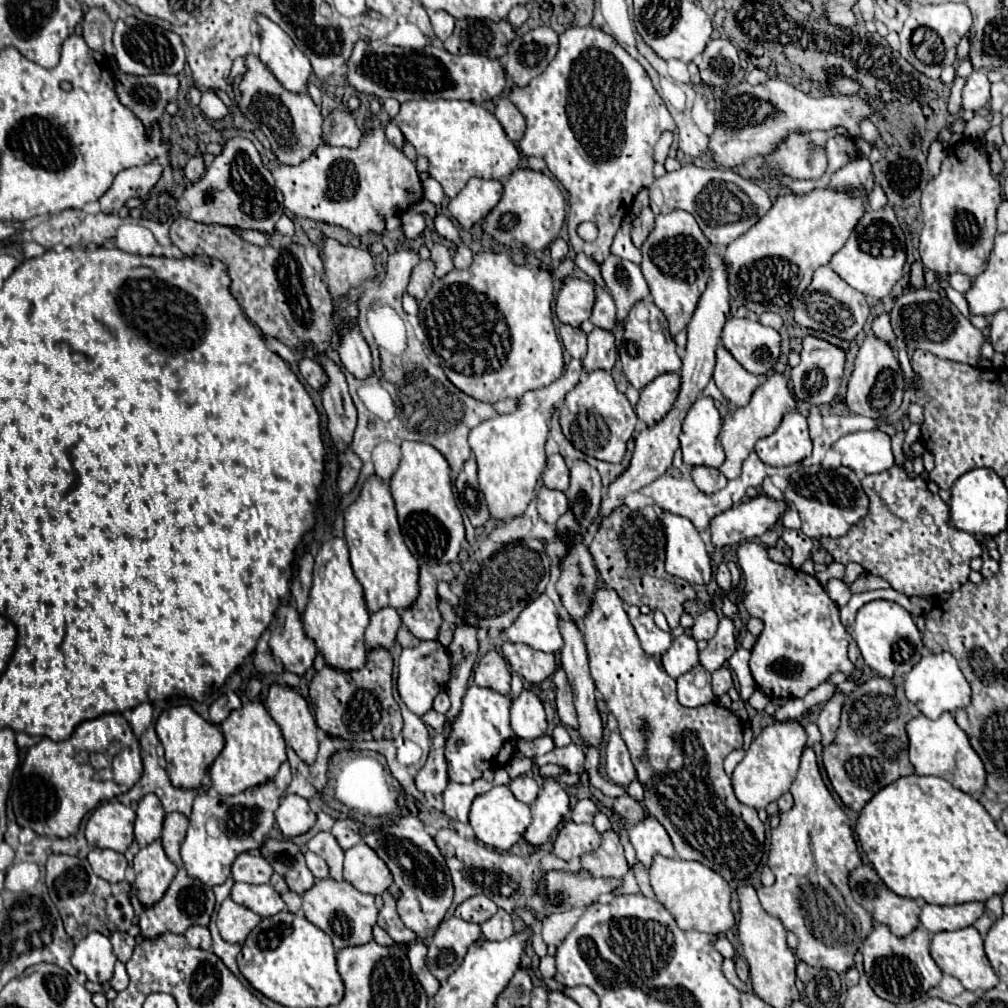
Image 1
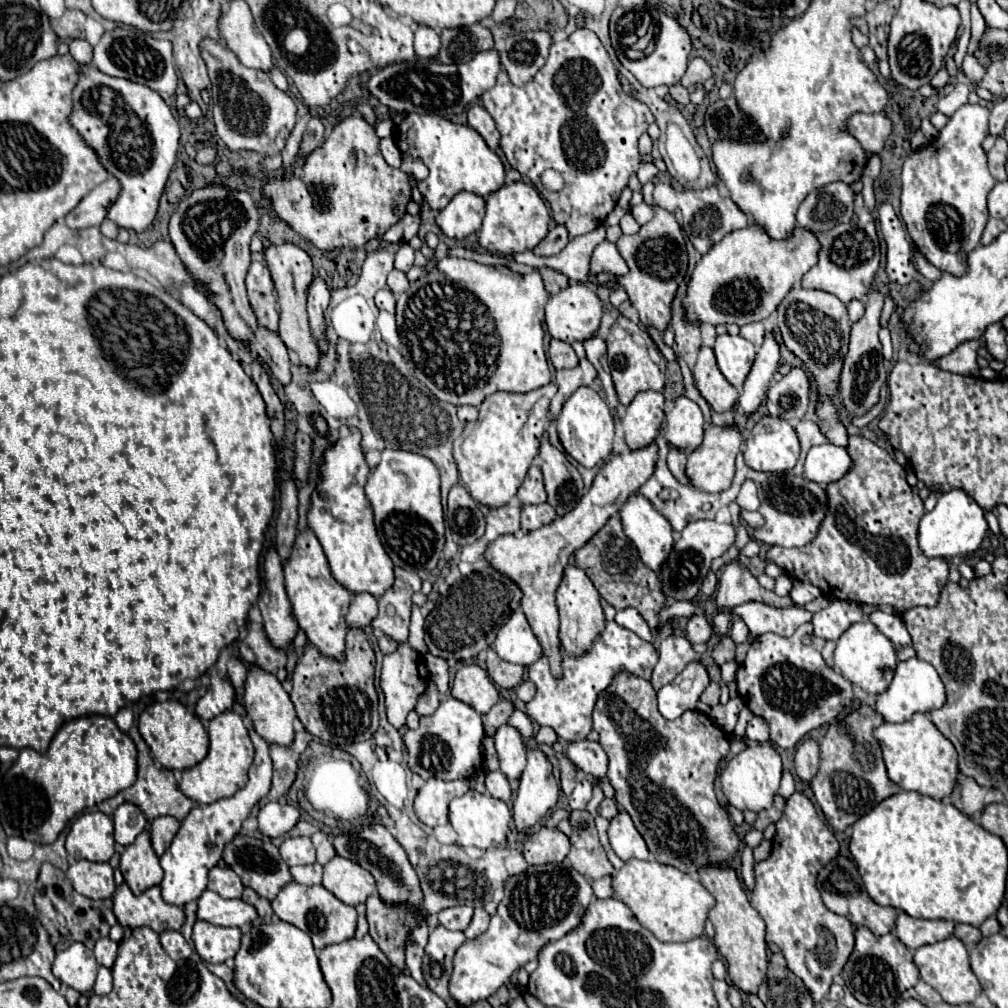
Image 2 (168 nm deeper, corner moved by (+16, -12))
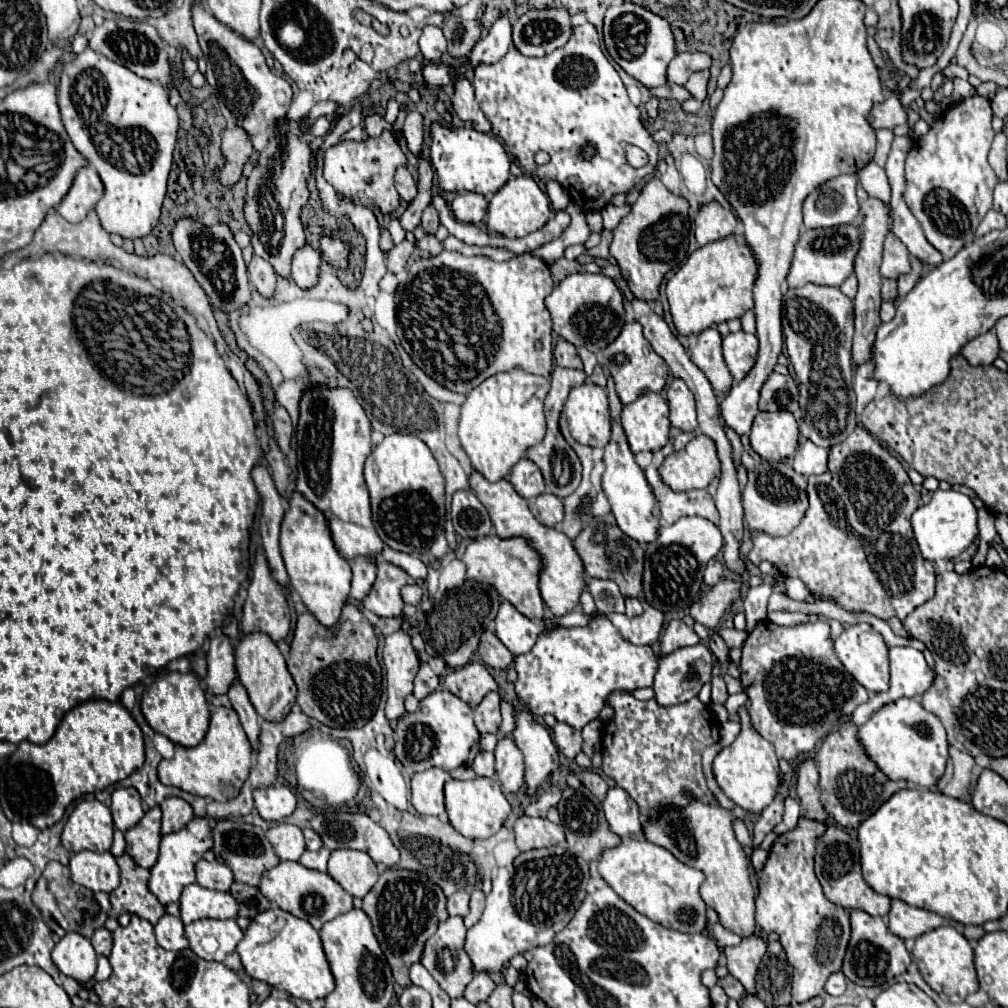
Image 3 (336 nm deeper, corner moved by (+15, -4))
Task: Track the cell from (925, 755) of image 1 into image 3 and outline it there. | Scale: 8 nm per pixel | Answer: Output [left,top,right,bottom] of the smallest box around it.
[859,698,949,788]

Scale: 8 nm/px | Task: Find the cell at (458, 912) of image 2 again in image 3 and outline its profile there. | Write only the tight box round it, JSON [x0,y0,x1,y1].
[447,892,469,916]

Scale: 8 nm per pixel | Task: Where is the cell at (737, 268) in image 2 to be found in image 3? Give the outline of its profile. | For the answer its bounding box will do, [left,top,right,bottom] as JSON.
[667,234,757,334]

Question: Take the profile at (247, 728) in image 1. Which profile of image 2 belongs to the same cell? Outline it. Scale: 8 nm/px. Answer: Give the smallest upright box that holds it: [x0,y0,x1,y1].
[178,712,254,804]

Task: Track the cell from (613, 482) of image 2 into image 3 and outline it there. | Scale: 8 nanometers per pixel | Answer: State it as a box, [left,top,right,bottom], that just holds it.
[463,536,547,620]

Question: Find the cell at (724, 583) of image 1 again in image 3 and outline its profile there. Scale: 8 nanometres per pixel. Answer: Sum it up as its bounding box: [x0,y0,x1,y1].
[705,560,723,586]

